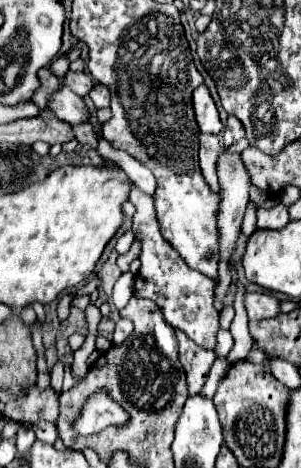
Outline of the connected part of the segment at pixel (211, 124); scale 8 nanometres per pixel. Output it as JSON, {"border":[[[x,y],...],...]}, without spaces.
{"border":[[[205,83],[199,85],[193,91],[193,111],[195,111],[195,119],[197,119],[197,125],[199,125],[201,133],[217,135],[221,131],[223,125],[219,121],[219,113],[217,113],[215,101],[209,95],[209,89]]]}

